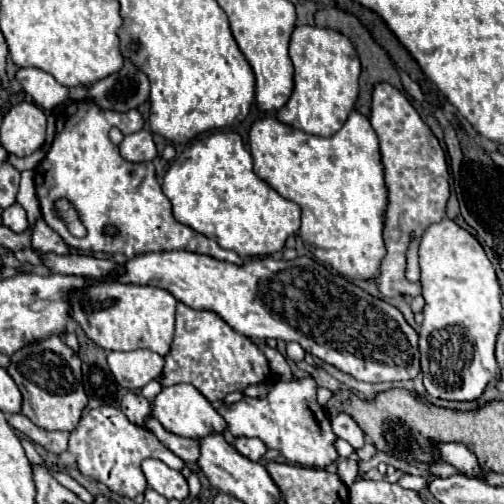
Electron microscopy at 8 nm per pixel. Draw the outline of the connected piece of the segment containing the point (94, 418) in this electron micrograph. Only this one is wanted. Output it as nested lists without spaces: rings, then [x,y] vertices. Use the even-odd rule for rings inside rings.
[[[99,406],[81,418],[79,426],[69,436],[69,452],[77,456],[77,464],[83,474],[93,476],[95,480],[107,484],[111,492],[127,498],[135,498],[147,488],[147,480],[141,470],[141,462],[145,458],[159,458],[173,470],[183,470],[185,466],[185,462],[165,448],[153,432],[131,424],[127,416],[113,406]]]

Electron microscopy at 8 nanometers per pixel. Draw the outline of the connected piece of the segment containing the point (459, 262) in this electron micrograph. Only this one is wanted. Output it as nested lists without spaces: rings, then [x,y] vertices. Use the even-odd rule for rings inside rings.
[[[449,218],[425,230],[419,242],[419,266],[425,298],[425,320],[419,328],[423,386],[433,398],[457,402],[477,400],[499,374],[495,342],[503,318],[495,268],[477,238]]]

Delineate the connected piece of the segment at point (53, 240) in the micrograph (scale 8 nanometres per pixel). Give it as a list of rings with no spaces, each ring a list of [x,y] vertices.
[[[43,216],[37,218],[35,226],[33,226],[33,234],[31,234],[31,244],[33,248],[41,250],[41,252],[61,252],[61,254],[69,254],[67,244],[61,240],[61,236],[57,236],[57,232],[53,232]]]

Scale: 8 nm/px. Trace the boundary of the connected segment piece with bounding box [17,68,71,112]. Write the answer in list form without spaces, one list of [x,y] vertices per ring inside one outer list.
[[[23,68],[17,72],[17,80],[23,90],[41,106],[43,110],[51,112],[55,106],[71,102],[69,88],[59,84],[51,74],[39,68]]]

